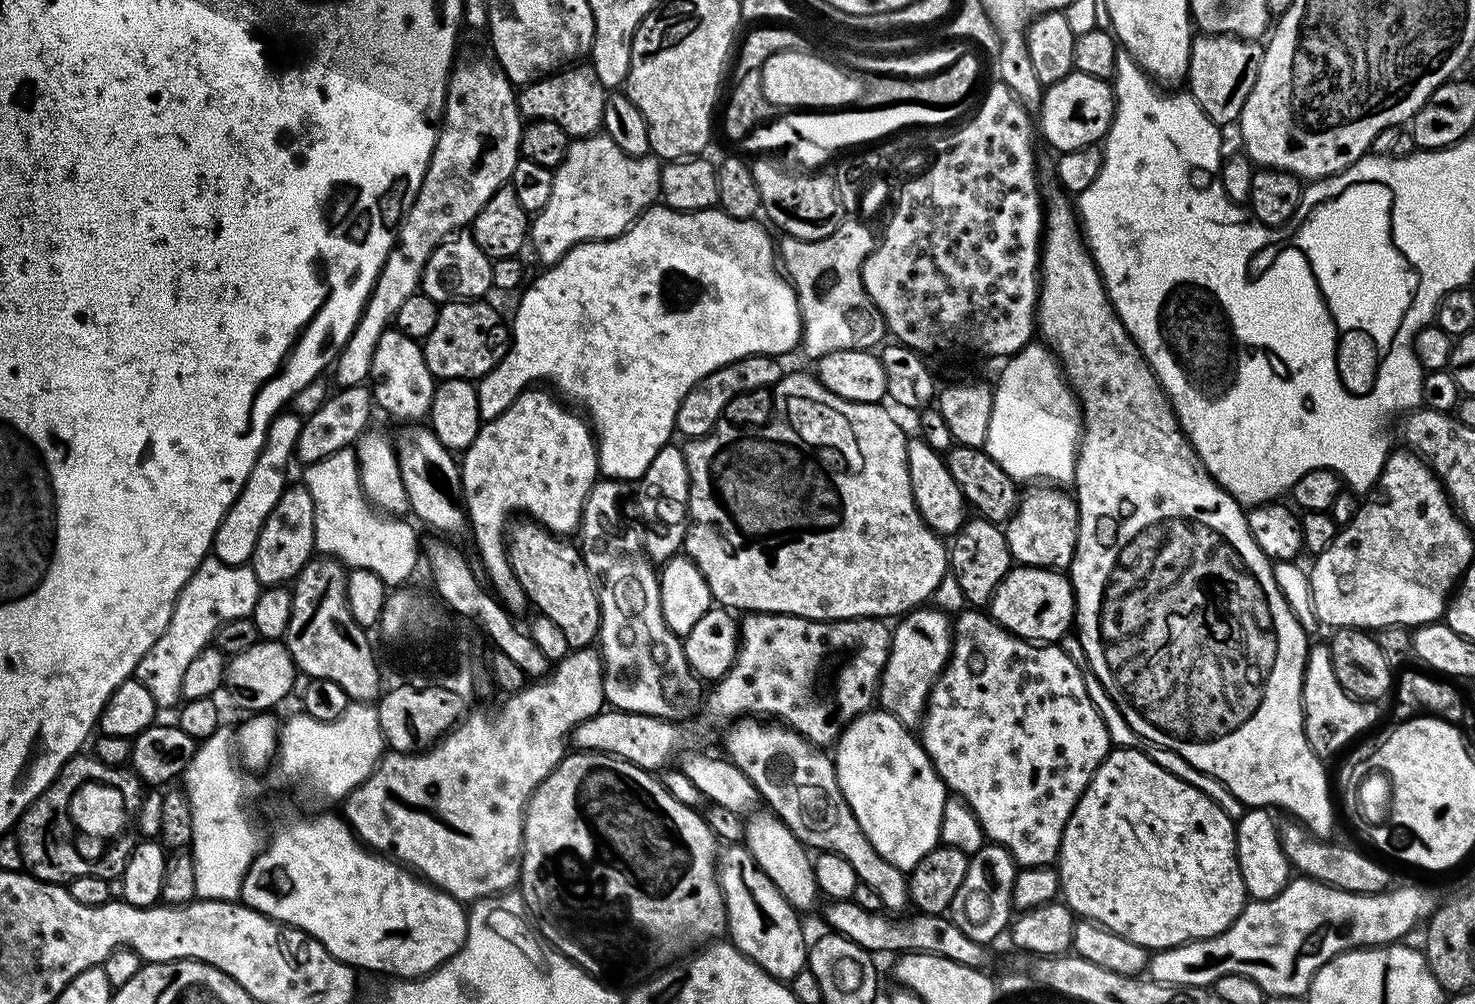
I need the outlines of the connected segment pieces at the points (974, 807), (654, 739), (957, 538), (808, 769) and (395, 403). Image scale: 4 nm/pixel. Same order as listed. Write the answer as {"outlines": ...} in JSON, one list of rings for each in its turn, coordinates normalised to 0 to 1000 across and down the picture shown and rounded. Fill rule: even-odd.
{"outlines":[[[[654,608],[647,615],[645,648],[639,669],[635,674],[632,688],[629,691],[628,708],[622,725],[622,736],[626,741],[628,751],[631,755],[632,762],[635,765],[637,776],[639,777],[641,786],[650,794],[658,805],[668,834],[672,840],[683,845],[692,865],[706,865],[713,862],[717,856],[719,840],[721,834],[718,823],[721,823],[725,817],[730,799],[729,797],[713,797],[713,801],[702,801],[702,797],[706,795],[705,791],[715,791],[716,773],[719,775],[716,779],[717,787],[720,783],[721,785],[728,783],[727,779],[731,779],[731,777],[734,777],[734,781],[738,781],[736,775],[740,775],[746,760],[751,754],[753,748],[751,725],[748,722],[748,715],[744,711],[744,707],[740,702],[736,691],[736,679],[734,679],[733,665],[728,663],[728,659],[725,659],[725,655],[721,645],[713,639],[702,640],[695,637],[693,633],[688,633],[686,629],[683,629],[681,625],[678,625],[672,613],[667,611],[666,614],[666,611],[667,610],[664,608]]],[[[411,707],[399,717],[391,721],[386,730],[390,744],[393,748],[411,749],[420,756],[426,757],[428,761],[441,769],[446,768],[454,755],[458,744],[460,747],[475,748],[476,737],[469,721],[464,719],[456,720],[451,714],[438,711],[428,711],[417,707]]],[[[665,514],[656,517],[646,535],[643,561],[645,573],[649,578],[654,599],[660,606],[668,605],[681,574],[687,565],[687,559],[681,540],[681,529],[675,521]]],[[[505,712],[500,716],[491,730],[491,745],[493,756],[498,761],[503,771],[508,776],[513,788],[515,796],[518,801],[521,800],[524,810],[529,814],[529,818],[535,825],[536,829],[542,836],[542,840],[548,847],[555,847],[556,849],[567,849],[576,863],[579,863],[580,875],[584,881],[586,880],[603,904],[601,907],[610,908],[614,903],[616,903],[616,895],[616,874],[609,865],[607,865],[601,855],[593,847],[593,843],[584,831],[584,823],[582,823],[582,815],[576,807],[571,787],[568,783],[567,765],[563,752],[561,753],[555,746],[551,745],[548,737],[544,737],[542,733],[539,724],[535,723],[532,719],[521,719],[518,715],[513,715],[512,712]]],[[[262,327],[258,335],[254,349],[253,358],[250,373],[252,382],[252,391],[254,403],[262,408],[264,413],[268,416],[274,417],[274,420],[282,420],[285,415],[286,417],[291,411],[292,404],[294,400],[294,392],[296,385],[296,377],[291,371],[289,365],[287,346],[283,341],[268,327]]]]}

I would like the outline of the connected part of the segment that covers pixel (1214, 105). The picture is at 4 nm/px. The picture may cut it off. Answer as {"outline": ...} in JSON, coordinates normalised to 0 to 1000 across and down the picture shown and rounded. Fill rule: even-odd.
{"outline":[[[814,34],[808,41],[808,53],[805,63],[804,77],[805,91],[810,98],[811,105],[814,107],[820,119],[828,125],[837,125],[842,114],[842,106],[845,106],[845,98],[853,87],[852,80],[857,65],[858,45],[852,40],[841,40],[839,36],[820,36]]]}

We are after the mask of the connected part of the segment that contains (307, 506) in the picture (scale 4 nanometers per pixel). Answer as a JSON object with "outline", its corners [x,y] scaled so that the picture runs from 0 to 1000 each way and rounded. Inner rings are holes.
{"outline":[[[205,481],[193,485],[191,496],[188,496],[183,516],[175,532],[175,540],[169,555],[169,563],[177,584],[193,584],[200,579],[209,559],[212,557],[214,544],[214,525],[213,524],[213,500],[210,488]]]}

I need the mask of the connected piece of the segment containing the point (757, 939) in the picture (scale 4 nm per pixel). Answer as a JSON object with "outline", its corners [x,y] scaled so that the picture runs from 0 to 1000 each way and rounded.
{"outline":[[[494,843],[487,857],[488,885],[491,901],[494,904],[494,927],[496,940],[506,954],[508,954],[519,970],[525,976],[536,978],[541,969],[546,967],[548,958],[548,941],[545,940],[545,924],[542,921],[540,905],[525,882],[522,874],[513,861],[509,849],[504,843]]]}

